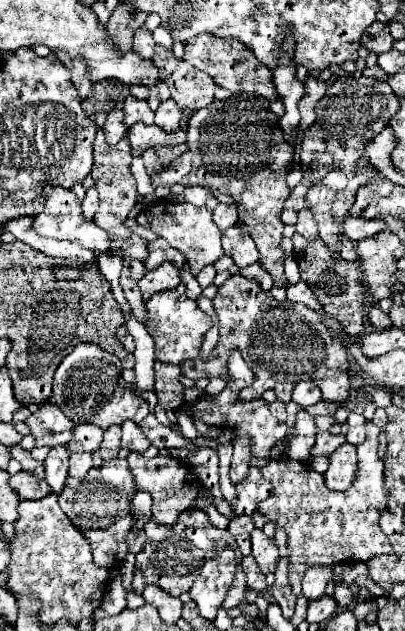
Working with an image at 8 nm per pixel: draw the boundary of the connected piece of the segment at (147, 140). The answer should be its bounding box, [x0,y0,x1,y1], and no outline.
[129,122,187,156]

